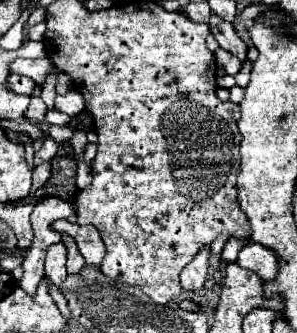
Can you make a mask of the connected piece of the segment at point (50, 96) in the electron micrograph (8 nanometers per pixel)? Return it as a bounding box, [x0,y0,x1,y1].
[40,71,58,109]

